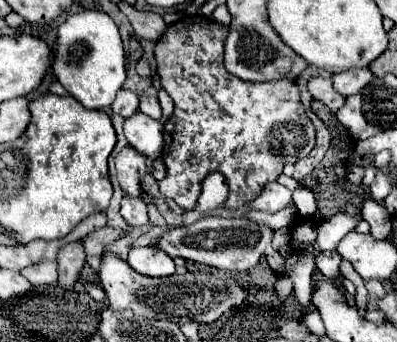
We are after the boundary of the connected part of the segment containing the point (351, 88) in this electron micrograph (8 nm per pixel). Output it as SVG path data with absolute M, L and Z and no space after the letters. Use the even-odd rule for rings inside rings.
M363 67L363 69L351 69L351 71L345 71L345 73L333 75L331 79L333 79L333 87L339 89L341 95L349 97L349 95L359 93L365 85L369 85L373 75L367 67Z

